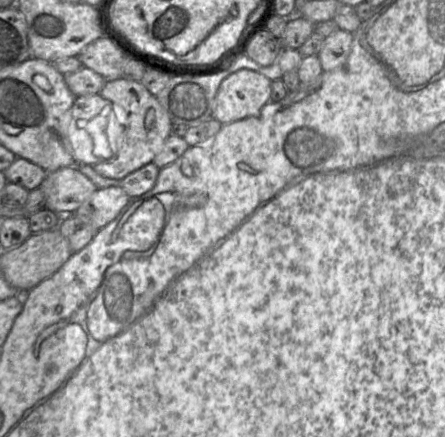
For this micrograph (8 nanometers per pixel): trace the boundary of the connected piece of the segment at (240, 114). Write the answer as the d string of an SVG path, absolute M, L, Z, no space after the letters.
M240 69L225 78L216 94L213 118L222 124L236 122L259 115L261 109L270 102L272 80L250 69Z

